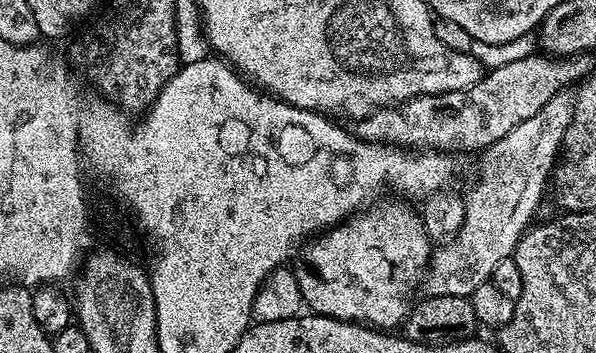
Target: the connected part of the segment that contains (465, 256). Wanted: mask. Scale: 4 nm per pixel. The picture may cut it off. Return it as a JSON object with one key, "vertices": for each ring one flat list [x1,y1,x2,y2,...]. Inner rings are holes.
{"vertices":[[560,90,530,120,522,120,514,132,483,151,480,183,463,195,464,223,455,238,437,245,432,252,430,273,426,278,429,295,471,298,478,284,489,281,499,262,513,257,524,231,533,225,532,217,549,189,550,175,561,153,564,137,572,123,575,97]]}

